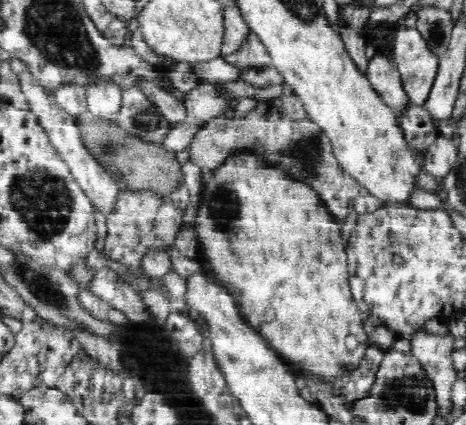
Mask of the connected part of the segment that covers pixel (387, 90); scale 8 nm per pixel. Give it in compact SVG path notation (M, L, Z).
M382 52L377 53L370 61L367 79L371 87L382 97L382 102L394 111L394 119L401 126L405 112L414 104L404 88L395 63Z

